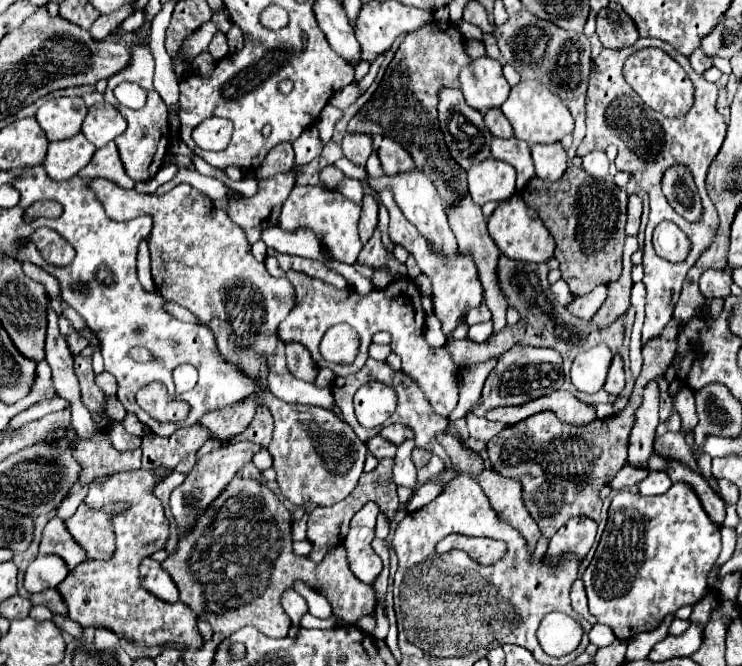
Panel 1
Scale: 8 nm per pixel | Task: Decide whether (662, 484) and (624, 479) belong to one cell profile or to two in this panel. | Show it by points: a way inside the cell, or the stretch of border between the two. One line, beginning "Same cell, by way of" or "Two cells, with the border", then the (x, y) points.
Two cells, with the border (635, 488), (644, 479), (646, 479), (648, 475), (651, 475), (651, 470)

